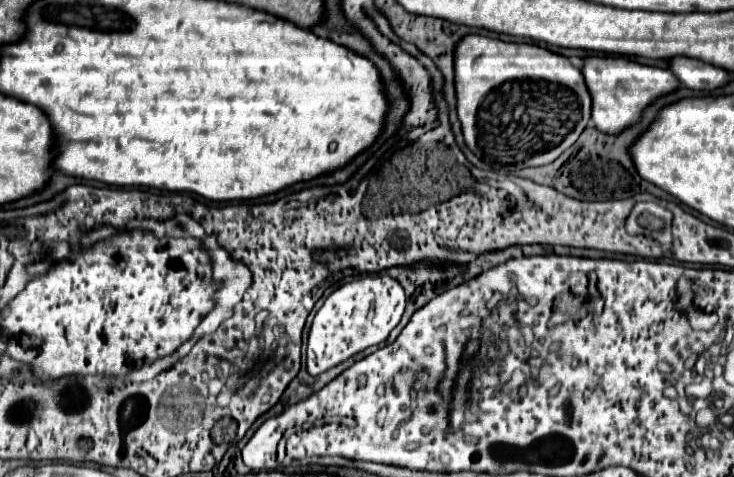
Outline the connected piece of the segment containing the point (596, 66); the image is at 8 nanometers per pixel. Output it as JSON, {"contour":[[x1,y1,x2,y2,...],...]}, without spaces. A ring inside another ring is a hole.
{"contour":[[586,56,582,58,582,74,592,96,592,124,600,132,620,132,638,122,646,104,680,86,670,70,640,64,626,56]]}

